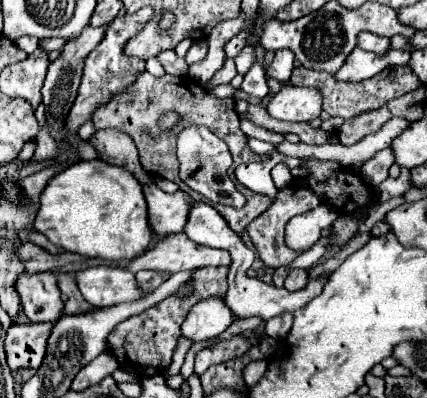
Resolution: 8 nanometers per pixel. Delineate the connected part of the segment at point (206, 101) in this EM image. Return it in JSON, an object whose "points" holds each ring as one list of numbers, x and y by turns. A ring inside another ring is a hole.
{"points":[[140,72,136,76,136,82,132,82,126,90,118,92,116,96,112,96,108,102,100,104,94,114,92,114,92,124,96,130,100,128,116,128,124,134,128,134,136,148,138,148,138,154,140,154,140,164,146,172,154,174,154,176,160,176,160,178,166,178,166,180,172,180,176,182,182,190,184,190,184,182,180,180,178,176,178,160,176,160,176,134,186,128,186,126,192,126,192,124,202,124,206,128,210,128,210,132,214,132,218,138,222,138,230,152,232,152,231,167,228,170,228,176,236,184,238,192,244,194,246,198,246,204,242,208,230,208,230,206,216,206,216,210,228,220,228,224,232,228,236,228,236,232,240,232,242,228,246,228,254,218,258,218,266,208,268,208,268,200,250,192,248,188,240,186,238,180,234,175,234,170,238,164,244,164,244,162,250,162,250,160,266,160,268,154,256,154,250,144,248,144,248,136,240,130,240,120,238,120,238,114,236,114,236,106,234,106,234,98,222,98,218,100,216,96,212,96,204,86,196,84,190,76,172,76,172,74,166,74,162,78,156,78,152,76,150,72],[166,112,176,112,180,116,180,122,170,128,170,130,162,130,158,120,162,114]]}

